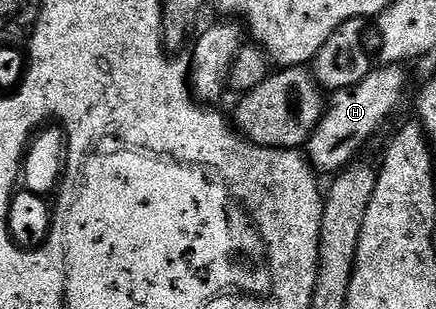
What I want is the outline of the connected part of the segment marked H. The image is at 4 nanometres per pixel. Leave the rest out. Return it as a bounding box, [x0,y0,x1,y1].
[305,66,407,174]

